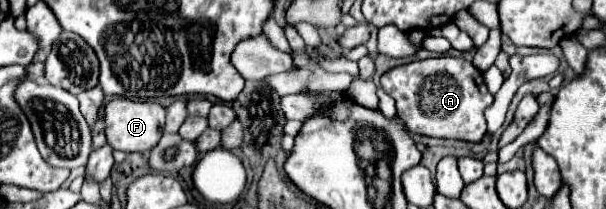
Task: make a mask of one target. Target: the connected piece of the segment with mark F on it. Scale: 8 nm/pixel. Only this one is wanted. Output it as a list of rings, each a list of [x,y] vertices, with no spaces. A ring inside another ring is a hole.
[[[115,97],[113,101],[109,101],[105,105],[105,135],[107,135],[107,143],[113,149],[121,149],[125,153],[133,153],[133,151],[149,151],[153,149],[163,131],[161,127],[165,125],[165,107],[159,103],[151,103],[151,101],[131,101],[125,97]]]

